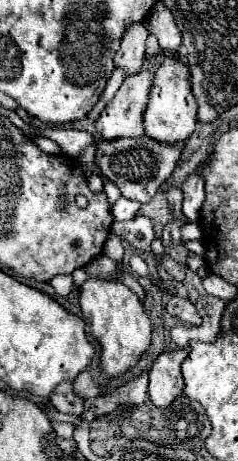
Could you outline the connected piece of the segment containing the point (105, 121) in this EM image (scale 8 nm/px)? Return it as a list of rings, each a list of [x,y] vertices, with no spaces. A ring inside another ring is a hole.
[[[161,51],[153,61],[149,69],[141,69],[139,73],[135,73],[133,77],[127,77],[123,81],[123,85],[119,87],[119,91],[115,93],[113,101],[103,109],[101,117],[95,121],[95,129],[103,139],[119,139],[119,137],[141,137],[143,135],[143,111],[147,107],[149,101],[149,87],[153,81],[153,73],[155,69],[161,65],[163,59],[167,59],[169,55],[173,55],[173,51]]]

